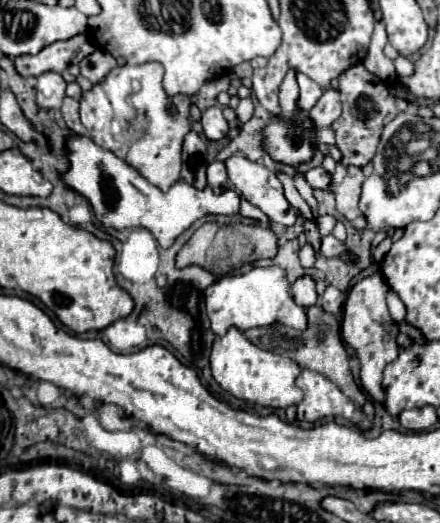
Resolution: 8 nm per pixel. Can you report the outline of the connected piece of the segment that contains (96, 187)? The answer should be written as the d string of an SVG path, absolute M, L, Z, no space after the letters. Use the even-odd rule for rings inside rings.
M74 136L68 140L70 150L70 170L62 176L64 182L80 192L86 200L90 200L96 218L106 228L146 228L154 234L162 248L170 248L184 230L188 230L198 218L206 214L236 214L240 206L240 194L234 188L228 188L220 196L216 196L208 186L204 190L196 190L186 182L176 182L168 192L158 190L146 178L142 178L132 166L124 160L116 158L112 152L96 146L90 138Z

